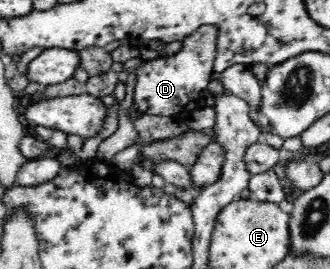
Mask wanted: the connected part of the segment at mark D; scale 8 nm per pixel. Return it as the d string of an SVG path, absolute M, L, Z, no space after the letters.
M203 25L182 42L183 47L178 53L167 58L145 60L145 63L136 69L137 81L130 113L132 119L136 111L143 111L155 115L170 115L185 121L194 109L201 107L203 91L210 75L213 74L217 47L216 33L217 27Z

